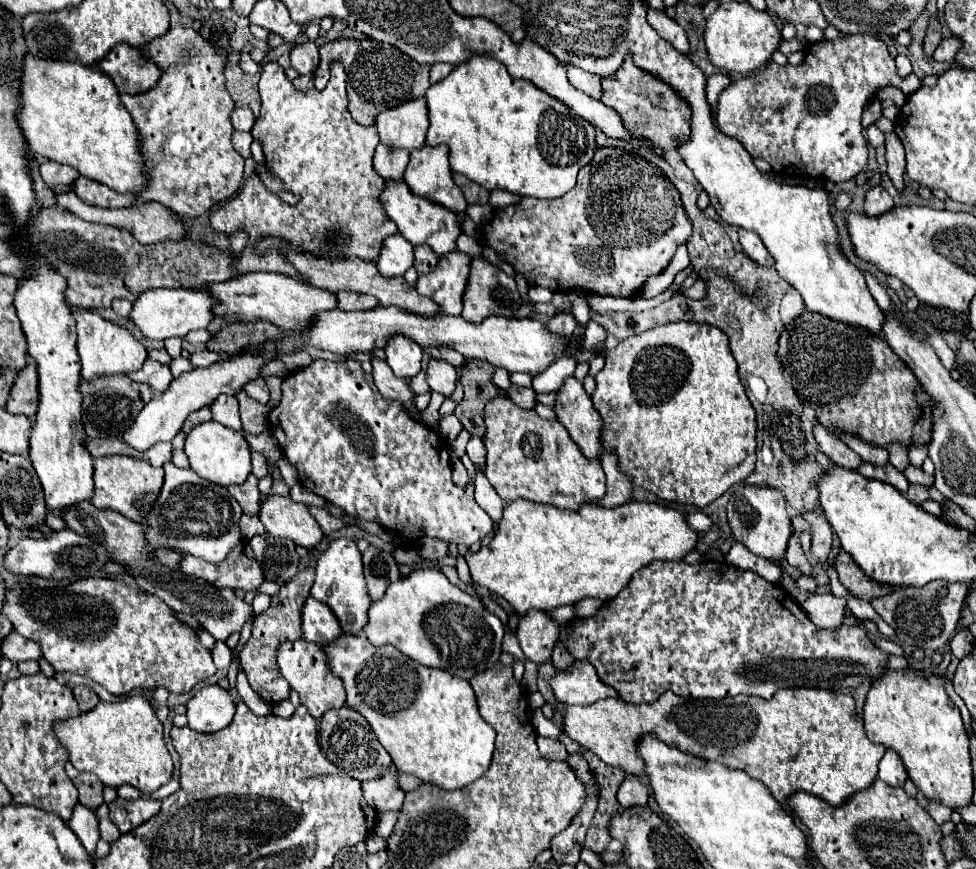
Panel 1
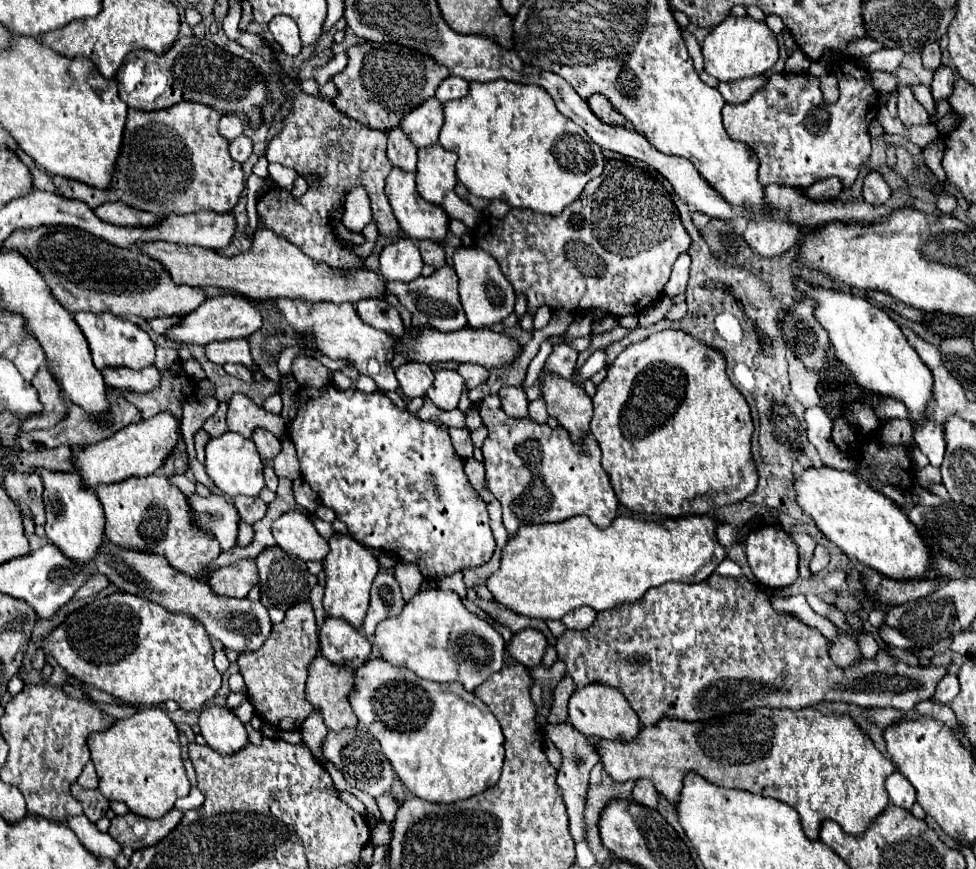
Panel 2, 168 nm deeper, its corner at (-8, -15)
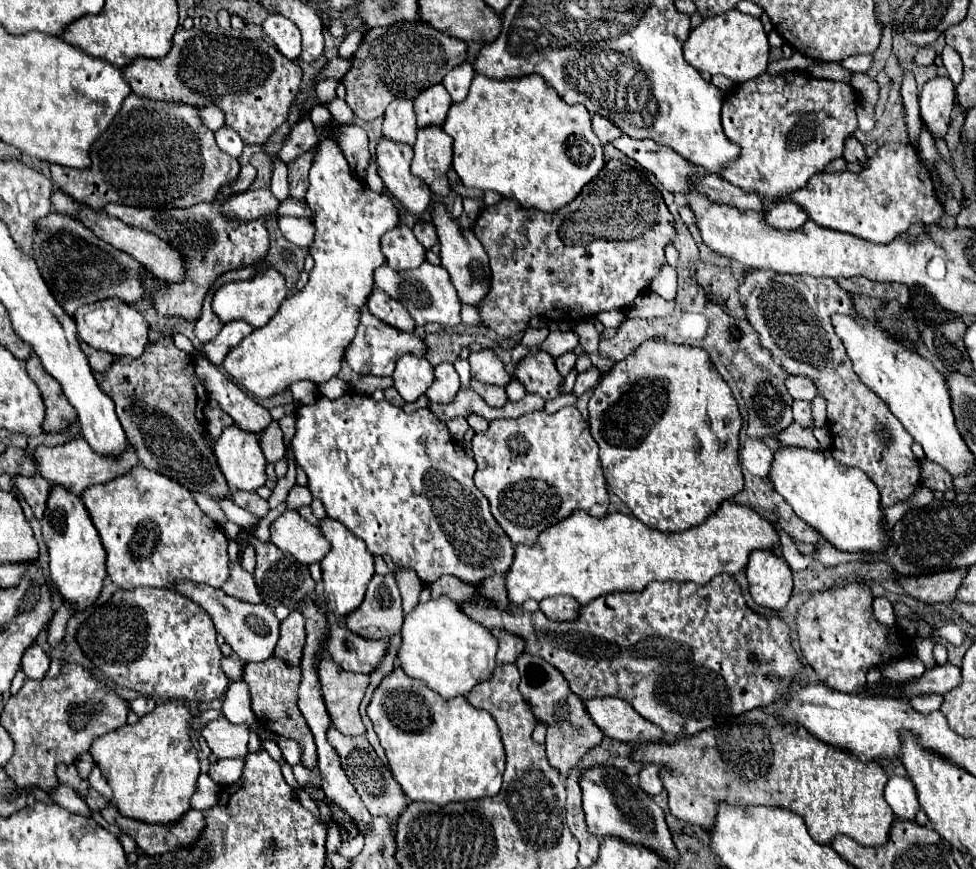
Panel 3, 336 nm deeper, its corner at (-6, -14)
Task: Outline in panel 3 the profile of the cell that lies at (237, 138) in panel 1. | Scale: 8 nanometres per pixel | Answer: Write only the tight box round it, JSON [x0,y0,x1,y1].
[214,127,244,159]

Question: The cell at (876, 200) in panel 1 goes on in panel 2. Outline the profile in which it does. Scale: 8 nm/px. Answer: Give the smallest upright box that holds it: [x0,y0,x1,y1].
[862,170,890,204]

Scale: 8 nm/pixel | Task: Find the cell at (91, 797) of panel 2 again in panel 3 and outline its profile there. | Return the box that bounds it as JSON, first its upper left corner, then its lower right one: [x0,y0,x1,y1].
[56,765,90,797]

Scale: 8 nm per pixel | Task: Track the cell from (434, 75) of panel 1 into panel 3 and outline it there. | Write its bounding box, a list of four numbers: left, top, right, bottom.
[442,63,474,103]

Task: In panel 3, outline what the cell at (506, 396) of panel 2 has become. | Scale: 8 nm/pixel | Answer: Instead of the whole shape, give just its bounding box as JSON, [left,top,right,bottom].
[472,379,508,407]

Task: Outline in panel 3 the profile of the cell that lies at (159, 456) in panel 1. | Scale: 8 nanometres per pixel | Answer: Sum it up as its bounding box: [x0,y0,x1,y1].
[192,491,226,523]

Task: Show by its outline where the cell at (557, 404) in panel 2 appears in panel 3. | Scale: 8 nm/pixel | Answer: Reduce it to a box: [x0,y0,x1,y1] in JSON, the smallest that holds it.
[516,351,564,401]

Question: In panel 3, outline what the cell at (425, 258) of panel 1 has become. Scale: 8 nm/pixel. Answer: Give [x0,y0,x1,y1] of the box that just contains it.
[412,221,438,251]

